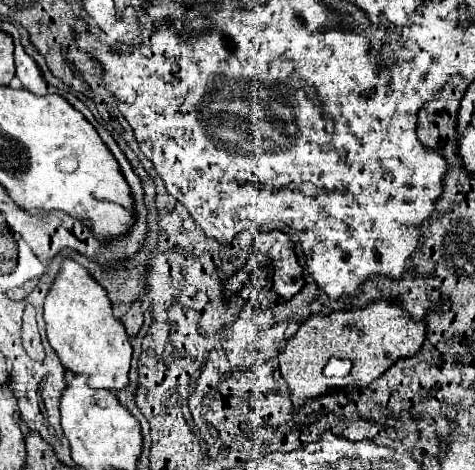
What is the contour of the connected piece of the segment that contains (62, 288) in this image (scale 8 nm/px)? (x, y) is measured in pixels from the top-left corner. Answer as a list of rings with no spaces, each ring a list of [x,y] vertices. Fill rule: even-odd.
[[[64,259],[62,271],[56,277],[46,303],[44,303],[44,321],[46,321],[46,333],[52,349],[58,353],[60,363],[66,371],[74,375],[88,375],[90,387],[94,389],[108,389],[108,391],[120,391],[128,387],[128,371],[132,361],[132,345],[128,341],[128,335],[124,331],[124,325],[112,315],[112,303],[106,295],[106,291],[88,275],[88,271],[78,265],[72,259]]]

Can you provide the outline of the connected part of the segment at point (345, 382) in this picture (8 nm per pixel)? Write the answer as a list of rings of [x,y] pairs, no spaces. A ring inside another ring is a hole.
[[[378,299],[364,309],[336,311],[326,317],[314,315],[304,321],[298,333],[280,353],[280,371],[288,383],[294,411],[304,401],[326,395],[336,389],[366,387],[370,381],[384,375],[398,359],[416,355],[426,339],[426,321],[414,321],[396,301]],[[330,357],[346,357],[352,361],[352,371],[346,379],[326,379],[322,369]]]

